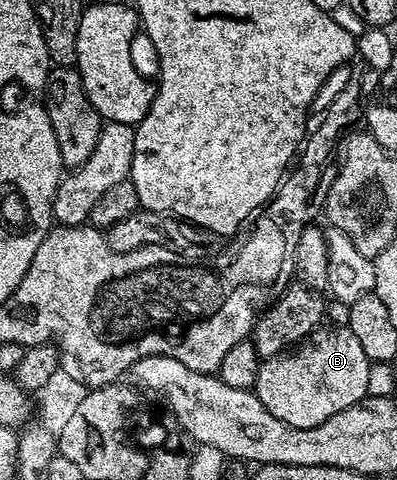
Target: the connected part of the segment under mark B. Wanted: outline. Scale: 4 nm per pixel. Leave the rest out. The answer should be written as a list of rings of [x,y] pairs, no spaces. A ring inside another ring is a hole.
[[[320,327],[297,347],[279,353],[276,357],[265,358],[259,364],[253,393],[281,422],[291,424],[294,428],[316,427],[337,412],[361,403],[368,396],[368,371],[371,364],[368,355],[364,355],[360,340],[348,327]]]

